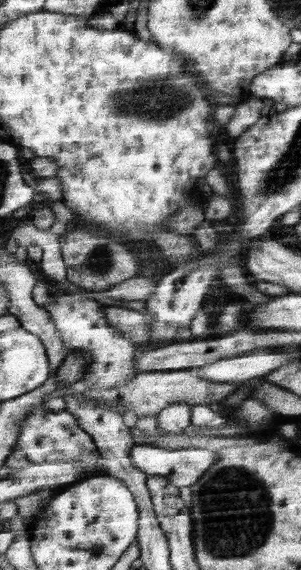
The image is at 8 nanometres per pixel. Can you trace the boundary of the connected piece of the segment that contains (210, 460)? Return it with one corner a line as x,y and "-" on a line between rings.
135,443
130,452
132,463
148,475
170,478
177,486
193,486
205,476
218,459
218,450
182,448
169,450
156,445

